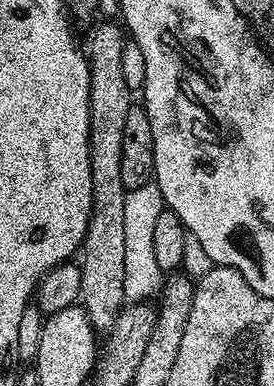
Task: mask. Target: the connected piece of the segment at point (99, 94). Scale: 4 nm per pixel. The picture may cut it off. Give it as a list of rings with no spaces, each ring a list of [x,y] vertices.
[[[100,20],[91,27],[92,39],[86,45],[88,67],[90,68],[90,140],[92,148],[90,174],[92,176],[92,211],[86,228],[82,253],[78,258],[82,284],[79,305],[83,306],[90,324],[97,332],[108,332],[118,320],[126,305],[124,281],[126,280],[126,232],[124,210],[126,209],[126,188],[122,184],[122,135],[126,133],[126,116],[134,104],[134,91],[126,84],[122,73],[122,48],[126,41],[126,30],[119,21]]]

